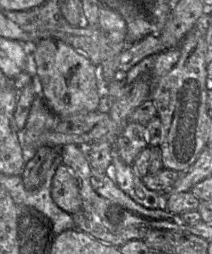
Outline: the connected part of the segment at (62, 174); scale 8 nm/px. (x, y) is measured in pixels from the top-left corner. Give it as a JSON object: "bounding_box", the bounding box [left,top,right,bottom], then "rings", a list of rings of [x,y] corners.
{"bounding_box":[52,162,82,215],"rings":[[[63,162],[57,167],[53,181],[52,198],[63,211],[74,215],[82,209],[78,181]]]}

